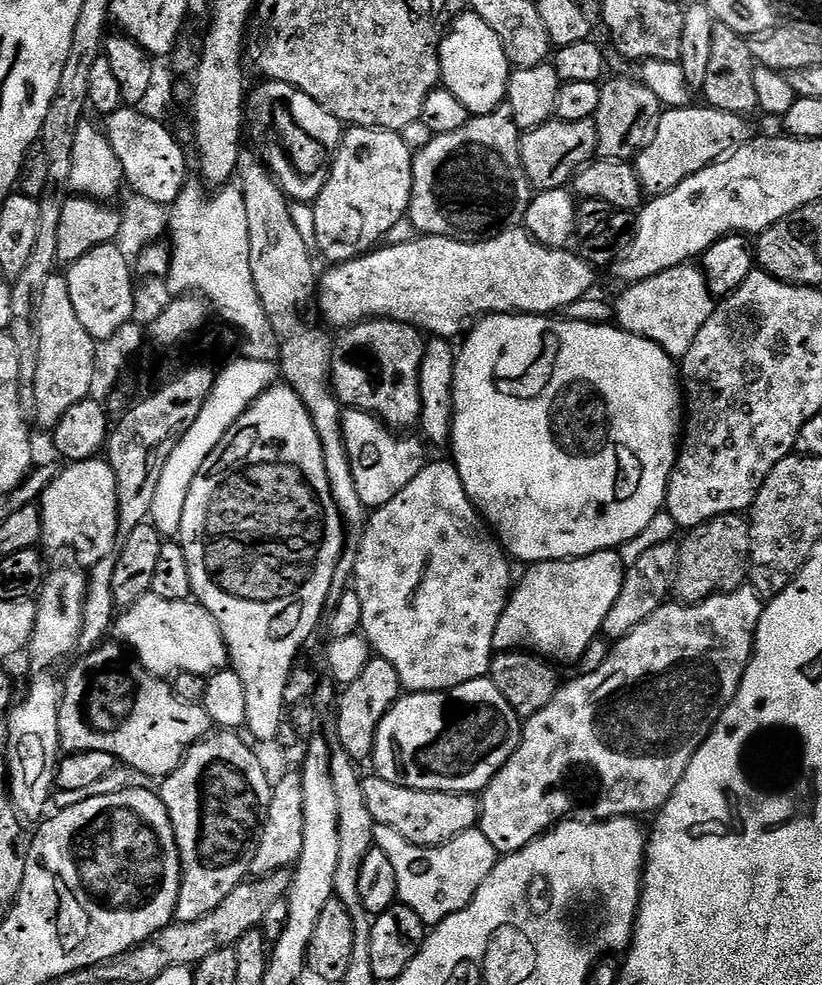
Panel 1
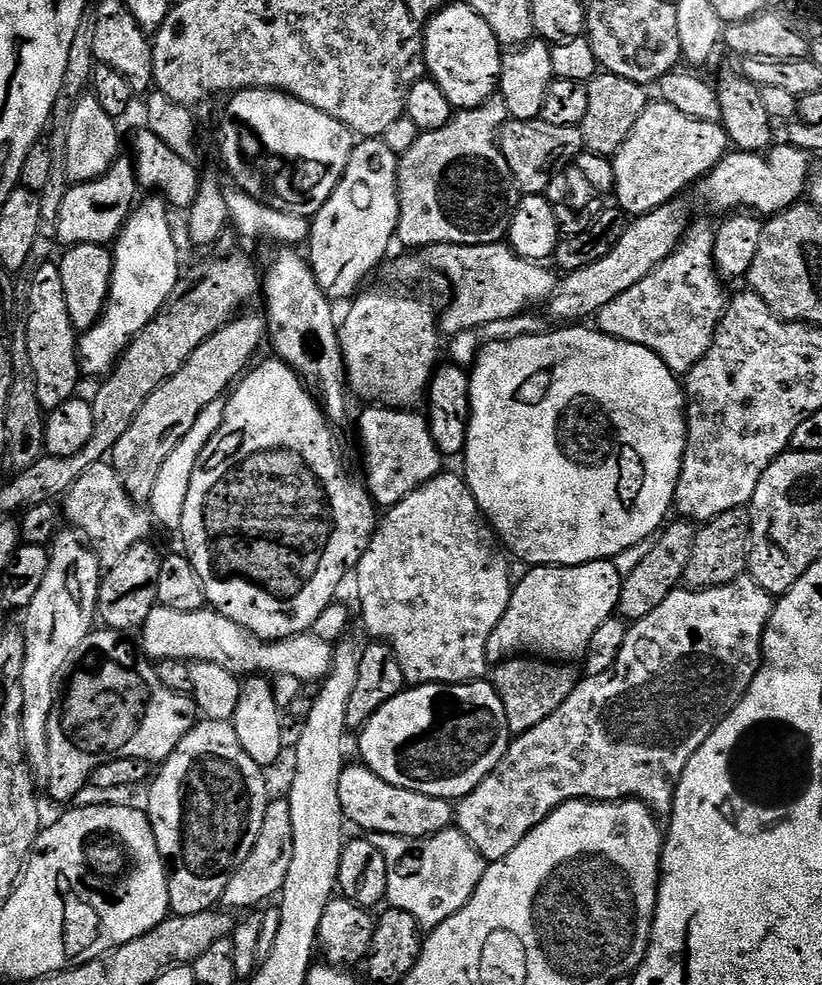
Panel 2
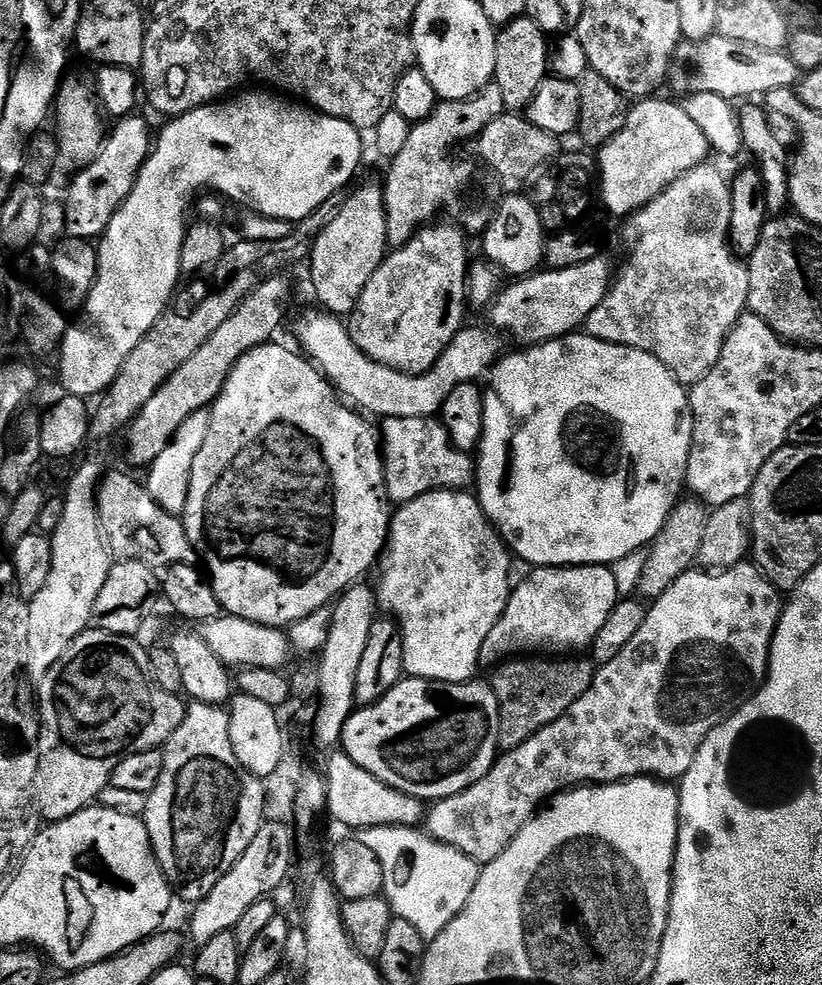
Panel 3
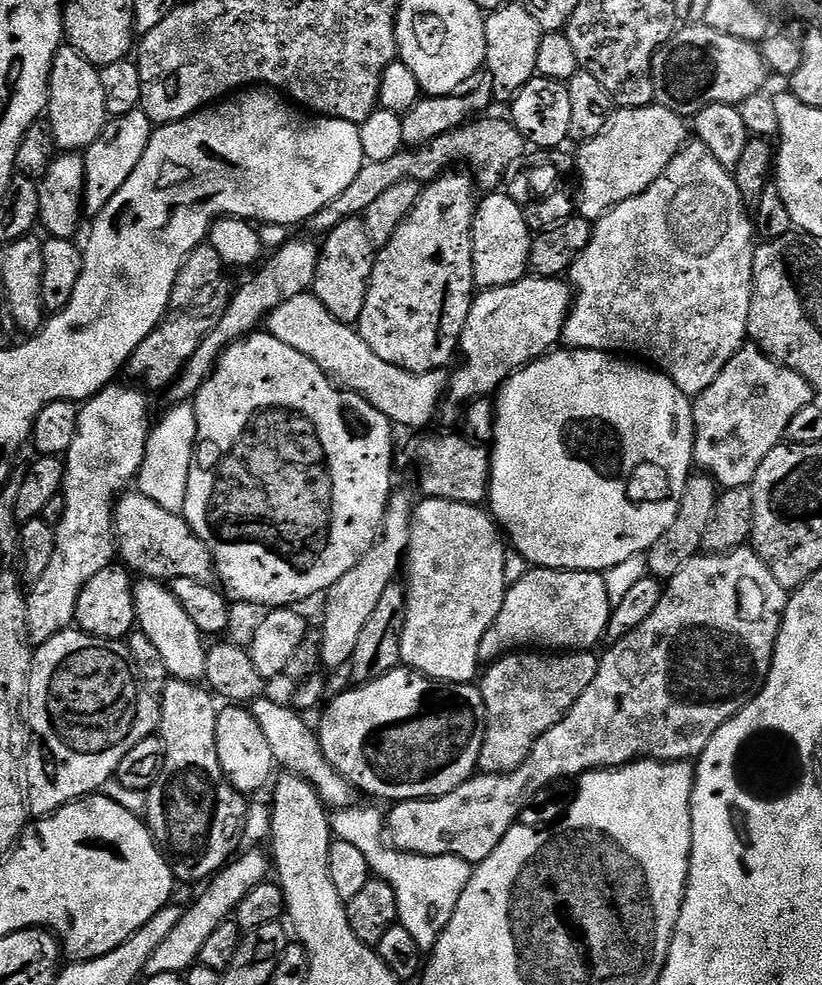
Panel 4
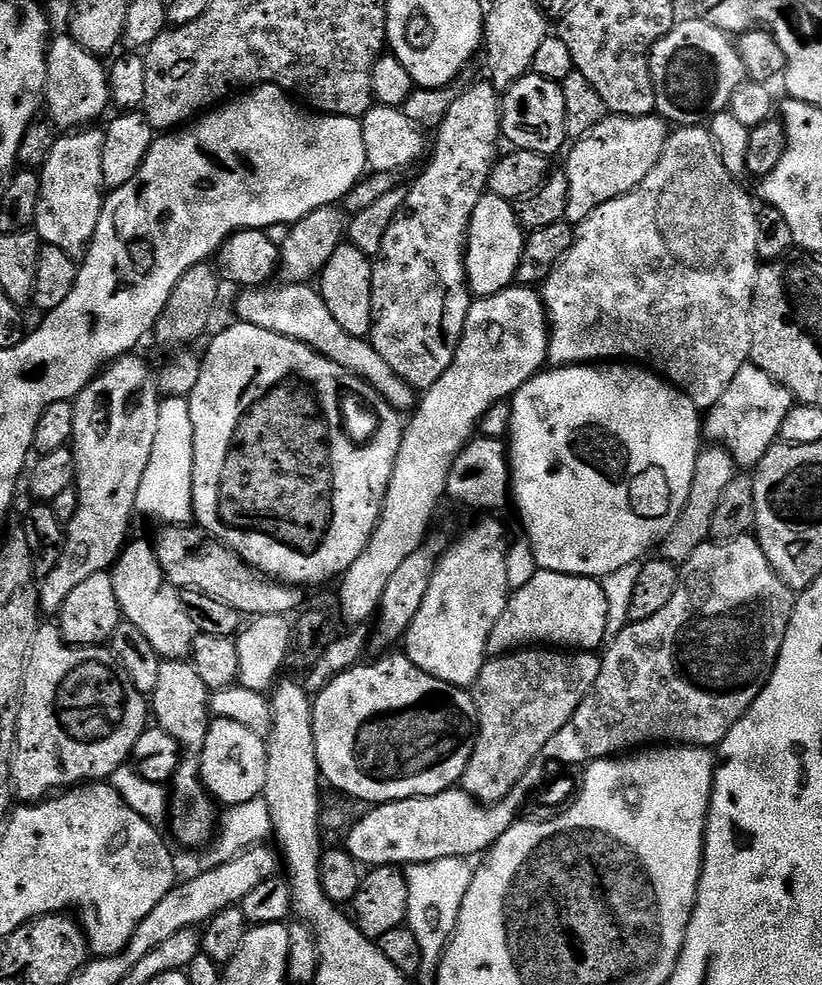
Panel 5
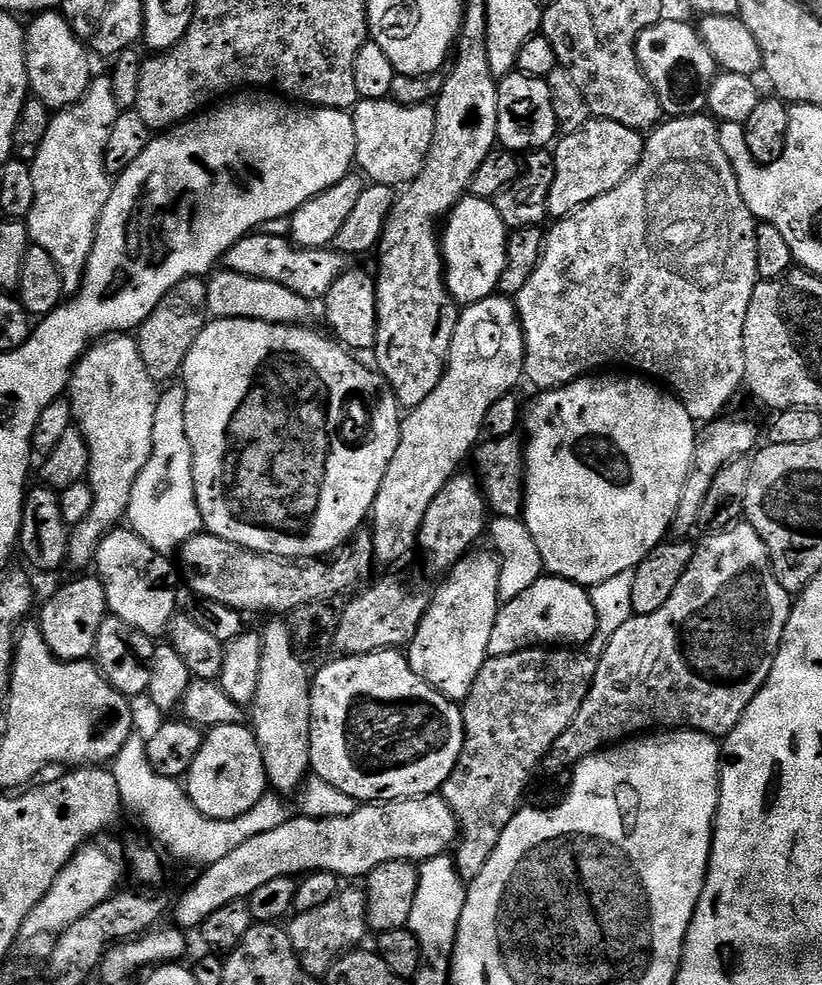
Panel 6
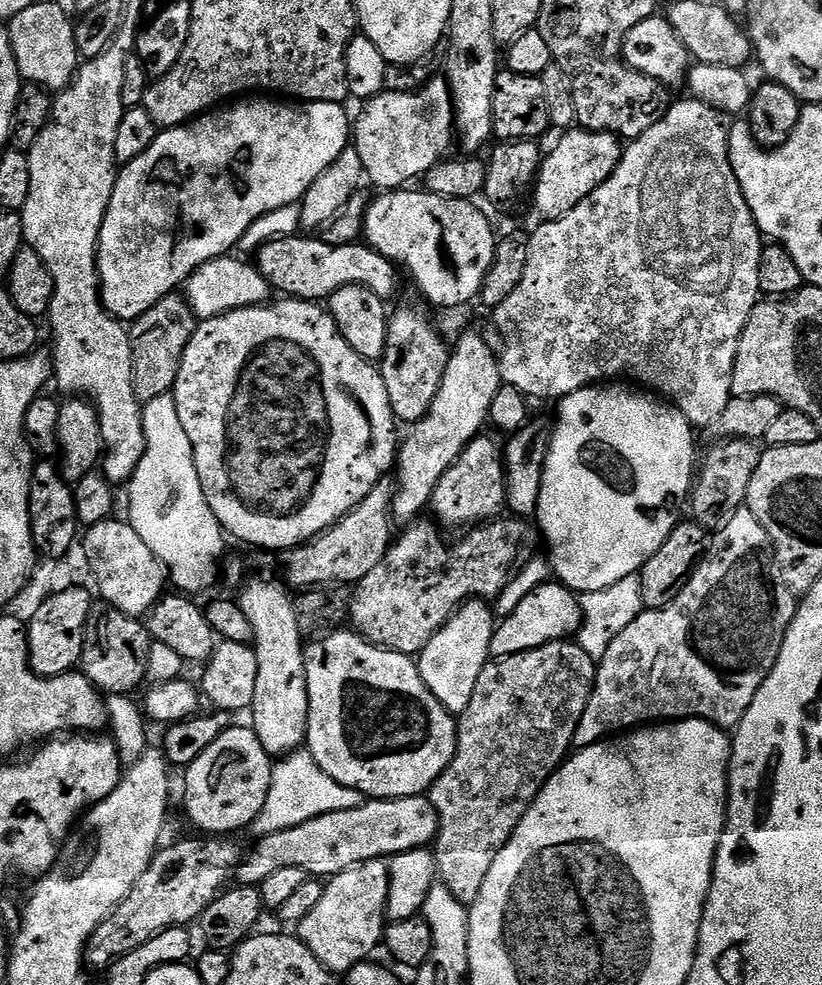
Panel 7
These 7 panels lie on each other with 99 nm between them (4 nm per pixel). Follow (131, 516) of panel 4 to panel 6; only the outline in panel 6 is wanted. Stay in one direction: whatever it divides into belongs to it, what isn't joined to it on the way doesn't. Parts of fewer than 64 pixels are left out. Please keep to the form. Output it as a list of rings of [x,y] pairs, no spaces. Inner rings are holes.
[[[201,534],[191,536],[179,549],[179,556],[184,563],[183,579],[184,576],[188,579],[189,586],[197,592],[195,595],[199,599],[222,602],[222,606],[230,606],[242,614],[290,614],[298,610],[298,606],[335,601],[335,596],[348,591],[351,593],[357,586],[363,585],[374,569],[376,550],[371,535],[360,534],[351,541],[350,546],[337,551],[331,558],[301,562],[287,560],[278,554],[255,552],[217,536]]]

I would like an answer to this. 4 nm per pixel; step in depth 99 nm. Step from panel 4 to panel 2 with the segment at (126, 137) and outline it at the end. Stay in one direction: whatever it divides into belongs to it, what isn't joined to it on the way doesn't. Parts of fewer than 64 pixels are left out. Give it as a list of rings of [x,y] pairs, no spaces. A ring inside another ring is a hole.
[[[127,158],[115,160],[110,170],[102,174],[102,178],[94,178],[85,184],[72,184],[58,210],[57,245],[65,249],[83,244],[111,245],[134,211],[137,203],[136,190],[138,191],[136,166]]]

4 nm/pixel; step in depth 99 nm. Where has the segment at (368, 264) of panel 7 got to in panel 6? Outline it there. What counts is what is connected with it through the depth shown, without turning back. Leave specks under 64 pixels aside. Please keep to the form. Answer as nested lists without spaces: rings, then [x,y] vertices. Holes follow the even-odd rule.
[[[249,233],[230,248],[223,258],[227,271],[246,277],[262,278],[283,284],[310,302],[322,300],[330,286],[346,270],[345,257],[332,248],[296,248],[285,236]]]

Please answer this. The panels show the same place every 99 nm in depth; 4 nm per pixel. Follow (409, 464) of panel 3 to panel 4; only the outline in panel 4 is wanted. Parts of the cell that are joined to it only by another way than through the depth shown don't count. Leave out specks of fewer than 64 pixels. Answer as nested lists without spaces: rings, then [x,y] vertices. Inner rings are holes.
[[[432,436],[421,442],[420,488],[425,497],[433,500],[480,506],[488,499],[488,483],[492,481],[492,457],[485,445],[460,436]]]

